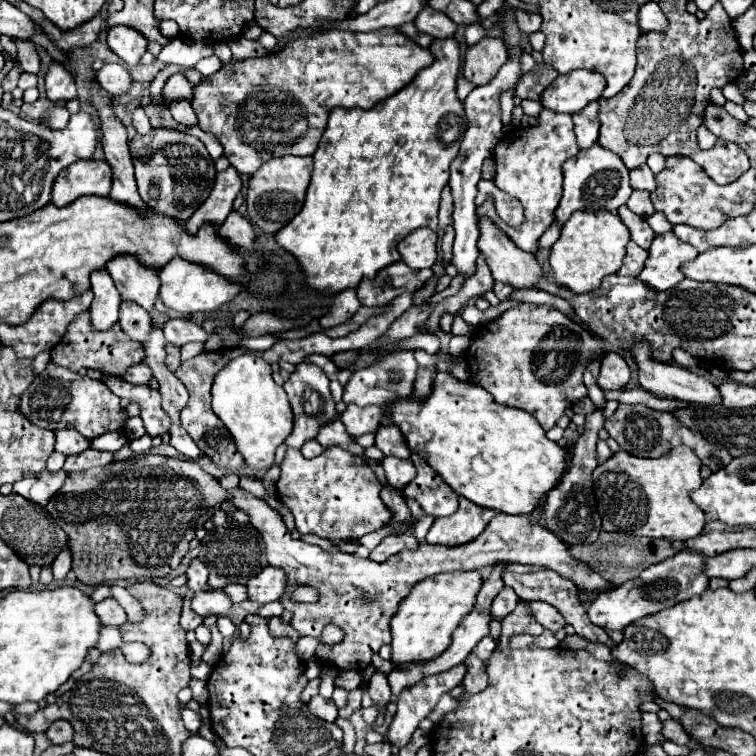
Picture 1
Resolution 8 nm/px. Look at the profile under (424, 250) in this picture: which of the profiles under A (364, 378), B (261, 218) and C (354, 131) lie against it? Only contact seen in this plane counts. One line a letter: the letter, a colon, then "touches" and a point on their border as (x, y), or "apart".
A: apart
B: apart
C: touches (409, 233)

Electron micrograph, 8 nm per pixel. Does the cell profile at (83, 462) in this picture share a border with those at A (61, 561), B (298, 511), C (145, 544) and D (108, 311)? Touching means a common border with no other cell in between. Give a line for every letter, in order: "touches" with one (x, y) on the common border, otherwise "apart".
A: apart
B: apart
C: touches (90, 468)
D: apart

